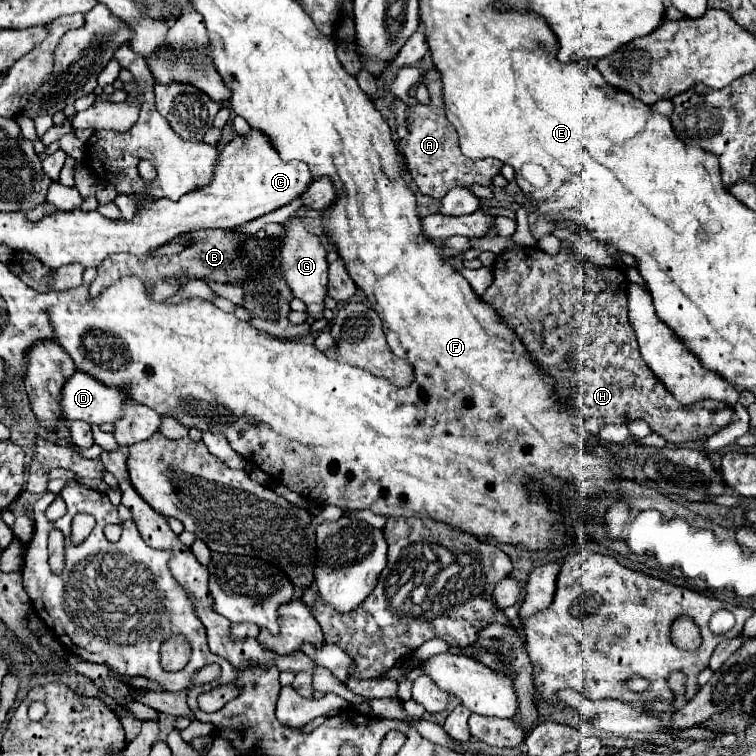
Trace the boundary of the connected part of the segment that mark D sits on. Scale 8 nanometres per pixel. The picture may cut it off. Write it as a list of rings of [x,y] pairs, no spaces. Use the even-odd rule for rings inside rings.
[[[75,372],[61,390],[61,414],[67,422],[83,420],[89,424],[115,422],[121,416],[125,396],[117,388],[109,388],[85,372]]]

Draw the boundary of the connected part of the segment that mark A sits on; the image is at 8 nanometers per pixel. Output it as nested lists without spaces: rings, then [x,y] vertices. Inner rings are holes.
[[[427,70],[423,74],[423,82],[429,88],[431,104],[429,106],[411,106],[407,110],[407,128],[409,136],[399,142],[399,152],[405,158],[405,166],[417,184],[419,192],[441,200],[451,188],[455,186],[469,186],[469,184],[483,184],[491,186],[493,176],[501,174],[503,164],[495,158],[485,160],[471,160],[465,158],[457,144],[457,130],[451,126],[451,122],[445,116],[445,104],[443,104],[443,88],[441,88],[441,74],[439,70]]]

